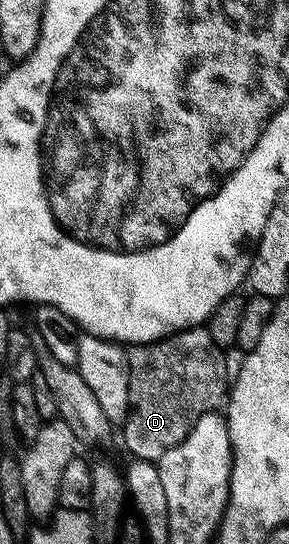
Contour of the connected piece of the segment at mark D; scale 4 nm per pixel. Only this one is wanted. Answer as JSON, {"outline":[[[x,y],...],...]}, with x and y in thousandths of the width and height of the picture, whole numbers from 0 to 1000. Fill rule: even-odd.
{"outline":[[[696,599],[689,603],[651,603],[644,608],[609,610],[602,616],[581,618],[574,623],[529,627],[526,631],[491,631],[498,632],[457,640],[446,638],[439,642],[443,678],[450,680],[450,739],[443,741],[439,768],[426,776],[422,792],[429,792],[429,813],[460,844],[543,851],[571,838],[581,827],[599,825],[609,818],[623,818],[640,809],[644,800],[654,798],[657,790],[682,779],[685,770],[699,768],[702,761],[751,756],[772,744],[772,739],[785,730],[796,704],[782,691],[779,645],[751,636],[737,621],[727,619],[716,601]]]}

